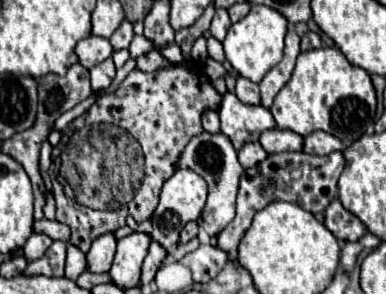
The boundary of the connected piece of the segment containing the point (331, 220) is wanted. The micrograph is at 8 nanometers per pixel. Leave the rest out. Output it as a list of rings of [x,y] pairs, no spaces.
[[[334,199],[328,205],[324,217],[326,217],[324,225],[328,227],[328,231],[336,239],[342,239],[342,241],[360,241],[368,233],[366,225],[358,217],[354,217],[350,211],[346,211],[338,199]]]

